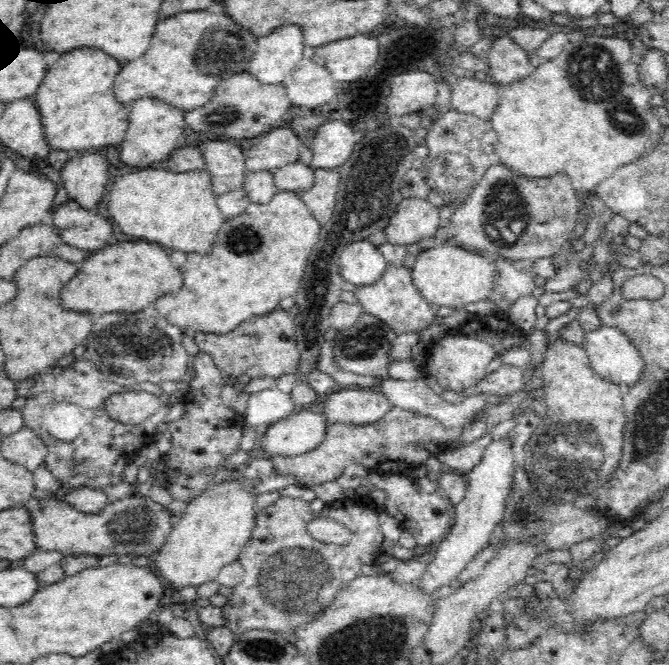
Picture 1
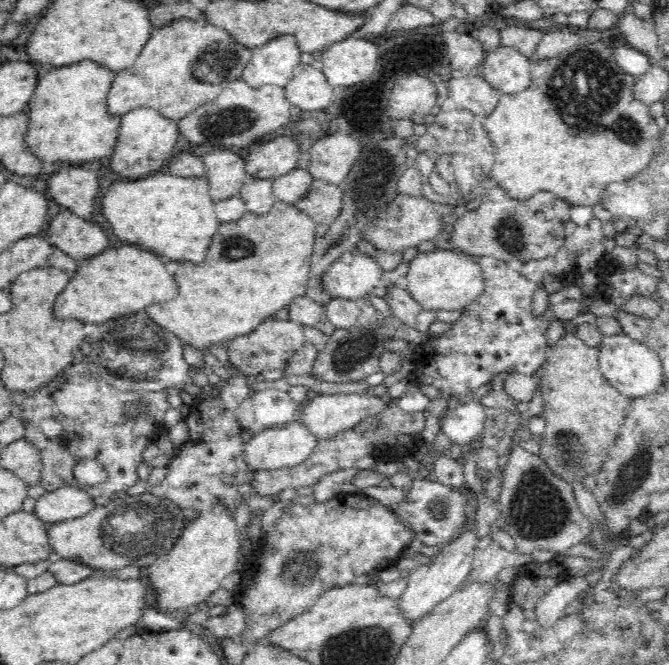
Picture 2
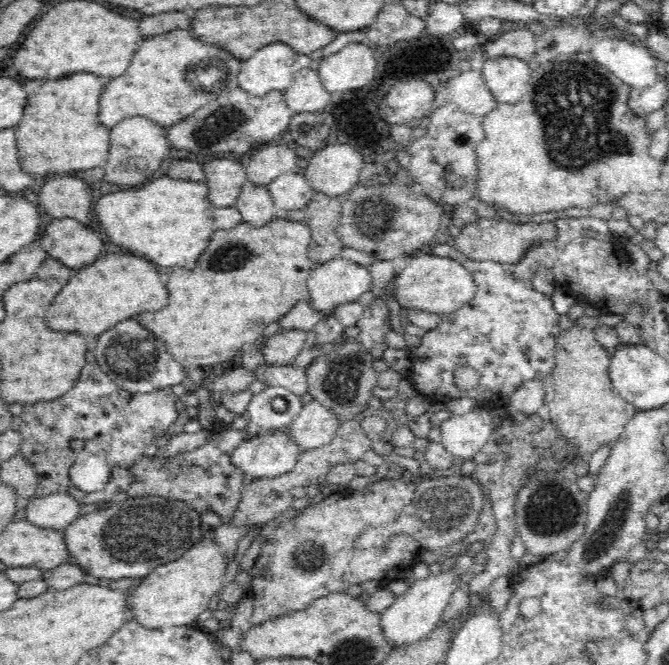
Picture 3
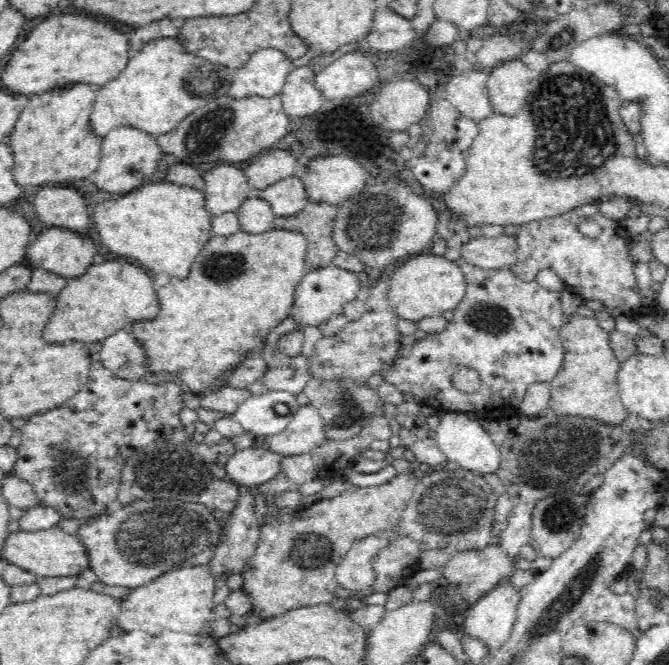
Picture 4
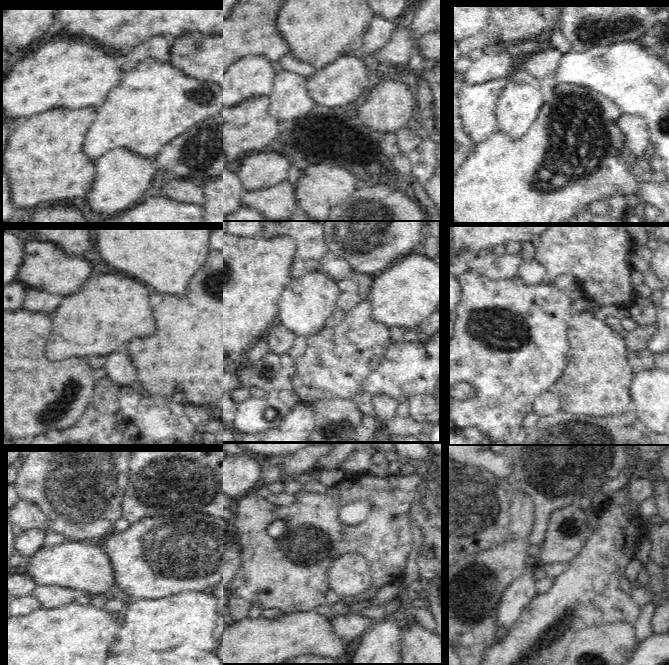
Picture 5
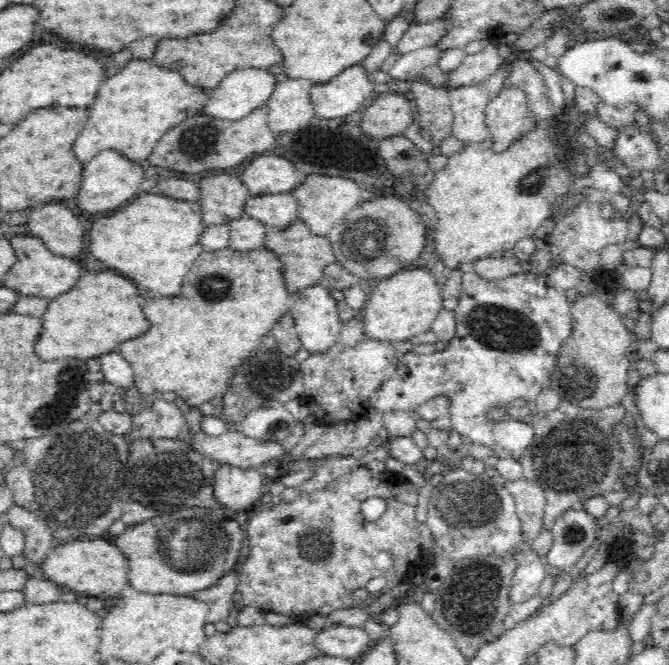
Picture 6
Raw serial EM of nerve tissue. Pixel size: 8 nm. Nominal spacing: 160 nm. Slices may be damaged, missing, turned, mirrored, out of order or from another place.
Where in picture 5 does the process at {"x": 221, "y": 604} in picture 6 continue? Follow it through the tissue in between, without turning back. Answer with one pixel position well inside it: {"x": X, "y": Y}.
{"x": 228, "y": 565}

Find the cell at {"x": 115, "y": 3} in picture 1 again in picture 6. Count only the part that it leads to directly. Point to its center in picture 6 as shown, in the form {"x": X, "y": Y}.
{"x": 46, "y": 77}

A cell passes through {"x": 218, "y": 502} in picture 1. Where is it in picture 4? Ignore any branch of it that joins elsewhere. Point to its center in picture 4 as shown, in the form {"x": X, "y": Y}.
{"x": 181, "y": 602}

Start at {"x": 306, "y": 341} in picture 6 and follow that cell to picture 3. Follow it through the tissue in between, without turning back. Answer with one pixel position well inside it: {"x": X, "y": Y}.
{"x": 339, "y": 282}

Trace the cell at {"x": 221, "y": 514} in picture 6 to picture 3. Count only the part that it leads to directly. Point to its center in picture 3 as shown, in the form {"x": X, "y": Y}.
{"x": 128, "y": 540}

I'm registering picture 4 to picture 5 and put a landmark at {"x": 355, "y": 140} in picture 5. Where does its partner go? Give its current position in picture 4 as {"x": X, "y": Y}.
{"x": 362, "y": 142}

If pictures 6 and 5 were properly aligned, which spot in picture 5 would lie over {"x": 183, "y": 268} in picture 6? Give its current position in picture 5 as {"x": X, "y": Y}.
{"x": 186, "y": 275}

